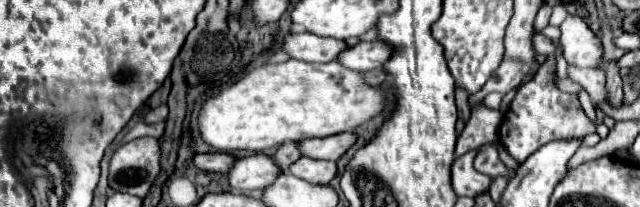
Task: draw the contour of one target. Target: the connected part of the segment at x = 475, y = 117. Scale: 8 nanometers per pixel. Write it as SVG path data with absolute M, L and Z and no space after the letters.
M481 103L477 107L473 107L471 119L457 139L455 157L465 155L471 149L479 149L481 145L485 145L489 141L495 141L501 117L503 117L501 111L491 111L491 109L483 107Z

